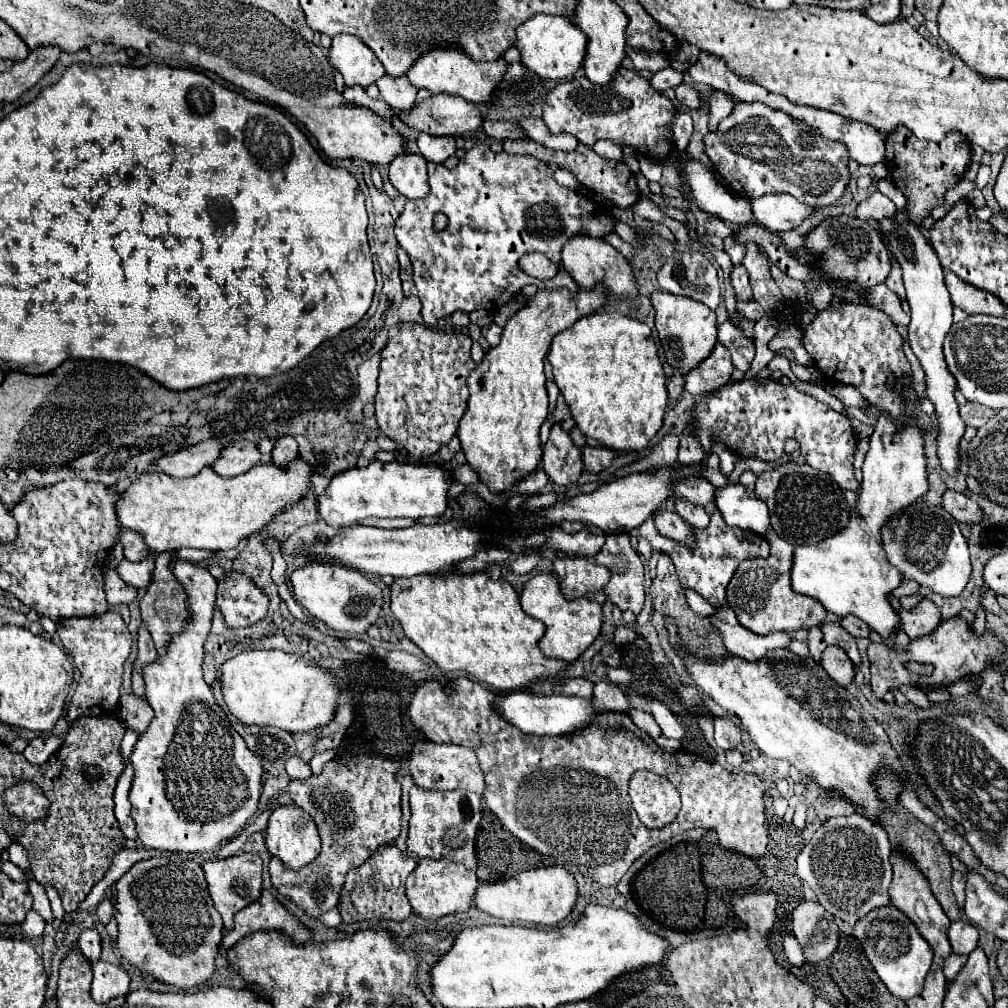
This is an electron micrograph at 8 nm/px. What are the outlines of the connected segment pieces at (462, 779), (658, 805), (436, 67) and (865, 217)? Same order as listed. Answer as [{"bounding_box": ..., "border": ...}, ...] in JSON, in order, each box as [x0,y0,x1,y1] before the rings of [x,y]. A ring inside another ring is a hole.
[{"bounding_box":[410,741,484,795],"border":[[[419,741],[412,749],[410,757],[410,773],[414,783],[422,789],[434,791],[450,791],[450,789],[468,789],[478,795],[484,793],[484,775],[478,765],[476,753],[468,747],[460,745],[438,745],[432,741]]]},{"bounding_box":[630,771,680,829],"border":[[[636,771],[630,779],[630,799],[640,821],[648,829],[670,825],[680,811],[680,793],[664,777],[652,771]]]},{"bounding_box":[406,45,506,105],"border":[[[438,45],[420,59],[414,61],[412,69],[406,71],[406,77],[416,89],[428,89],[430,93],[448,93],[460,95],[474,105],[488,105],[494,101],[494,91],[506,73],[506,61],[496,59],[490,63],[476,63],[458,45]]]},{"bounding_box":[854,191,896,221],"border":[[[874,191],[868,199],[858,203],[854,215],[862,221],[870,221],[870,219],[880,221],[884,217],[892,217],[894,213],[896,213],[896,205],[886,195],[882,195],[880,191]]]}]

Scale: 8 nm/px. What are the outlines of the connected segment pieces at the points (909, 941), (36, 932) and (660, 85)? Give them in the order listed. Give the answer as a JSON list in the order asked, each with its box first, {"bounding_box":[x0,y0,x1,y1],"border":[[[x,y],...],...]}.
[{"bounding_box":[852,905,932,999],"border":[[[884,905],[860,917],[852,929],[852,937],[862,945],[870,965],[892,995],[900,999],[910,999],[922,991],[924,977],[932,965],[932,947],[918,933],[908,915],[904,915],[894,905]]]},{"bounding_box":[22,909,46,939],"border":[[[32,909],[32,911],[28,911],[26,919],[22,921],[22,931],[24,931],[24,935],[28,935],[28,939],[40,937],[44,933],[44,923],[46,923],[44,917]]]},{"bounding_box":[650,67,682,91],"border":[[[666,67],[666,69],[660,69],[656,71],[652,77],[650,77],[650,85],[656,89],[656,91],[666,91],[670,87],[678,87],[682,83],[682,73],[674,71],[672,67]]]}]

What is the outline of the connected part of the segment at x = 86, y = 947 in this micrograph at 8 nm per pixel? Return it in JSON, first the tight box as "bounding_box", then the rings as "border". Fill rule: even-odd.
{"bounding_box":[78,929,102,963],"border":[[[84,929],[80,939],[78,939],[78,949],[84,953],[84,957],[88,957],[88,961],[96,963],[100,959],[100,953],[102,953],[100,933],[96,929]]]}

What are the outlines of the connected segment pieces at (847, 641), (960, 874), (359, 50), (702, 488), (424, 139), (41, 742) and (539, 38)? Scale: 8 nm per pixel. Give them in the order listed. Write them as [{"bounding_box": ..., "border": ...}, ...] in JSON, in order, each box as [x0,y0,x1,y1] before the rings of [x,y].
[{"bounding_box":[820,621,862,669],"border":[[[836,621],[836,623],[824,623],[820,629],[822,629],[822,633],[824,633],[824,641],[826,641],[828,645],[836,645],[836,647],[844,649],[846,655],[852,659],[854,667],[858,669],[860,663],[862,663],[862,657],[860,657],[860,653],[858,653],[856,639],[854,639],[850,633],[846,633],[838,621]]]},{"bounding_box":[951,855,966,909],"border":[[[951,855],[951,865],[953,868],[953,876],[952,876],[952,891],[956,897],[958,906],[960,909],[963,909],[965,902],[965,884],[966,884],[966,866],[960,862],[956,857]]]},{"bounding_box":[330,35,386,87],"border":[[[336,35],[332,37],[330,63],[342,73],[344,83],[368,87],[376,83],[386,71],[378,57],[354,35]]]},{"bounding_box":[670,479,716,507],"border":[[[684,479],[684,481],[678,481],[678,485],[674,483],[670,497],[686,499],[686,501],[692,501],[696,505],[708,507],[714,503],[714,491],[716,491],[716,487],[704,479],[690,479],[690,481]]]},{"bounding_box":[418,133,456,163],"border":[[[420,133],[418,149],[426,161],[444,163],[448,157],[454,155],[456,141],[454,141],[454,137],[434,137],[428,133]]]},{"bounding_box":[24,737,62,765],"border":[[[36,737],[28,743],[28,747],[24,749],[24,757],[32,763],[32,765],[42,765],[48,761],[48,757],[60,747],[62,739],[60,737]]]},{"bounding_box":[514,15,586,81],"border":[[[534,15],[516,29],[514,47],[520,51],[520,61],[526,69],[538,73],[542,79],[558,81],[574,75],[580,69],[582,57],[586,55],[586,35],[572,25],[570,17]]]}]

